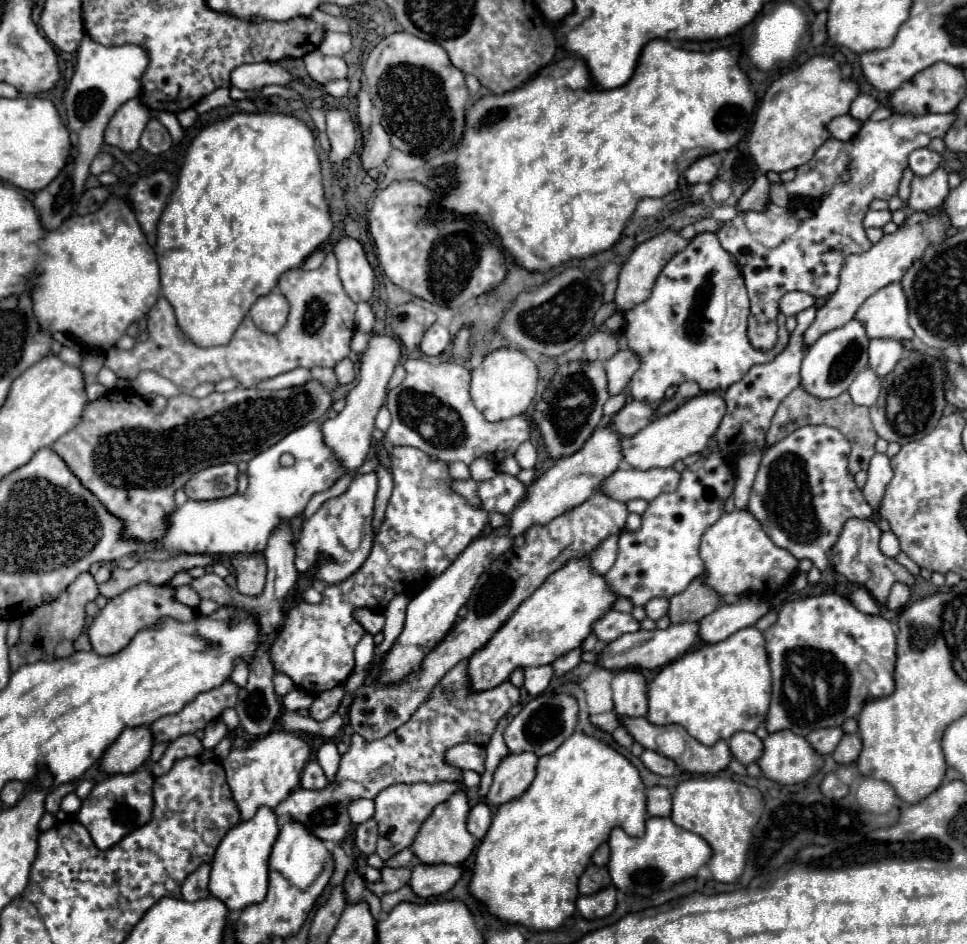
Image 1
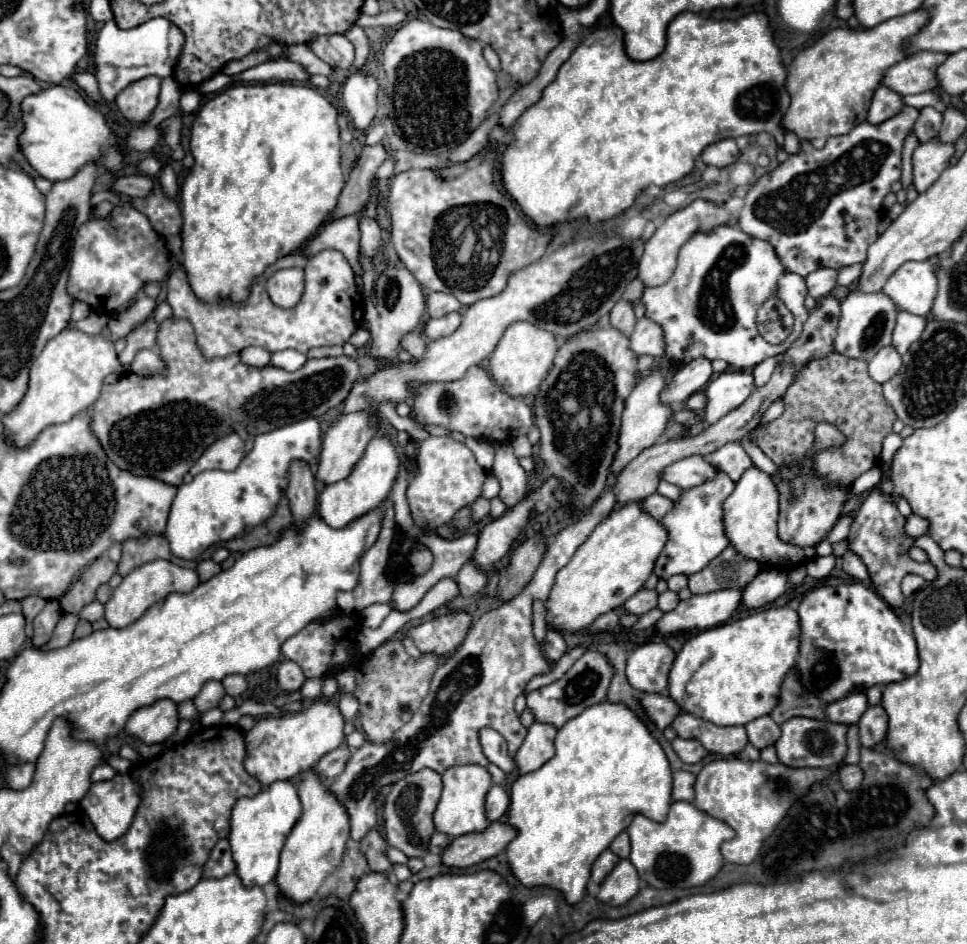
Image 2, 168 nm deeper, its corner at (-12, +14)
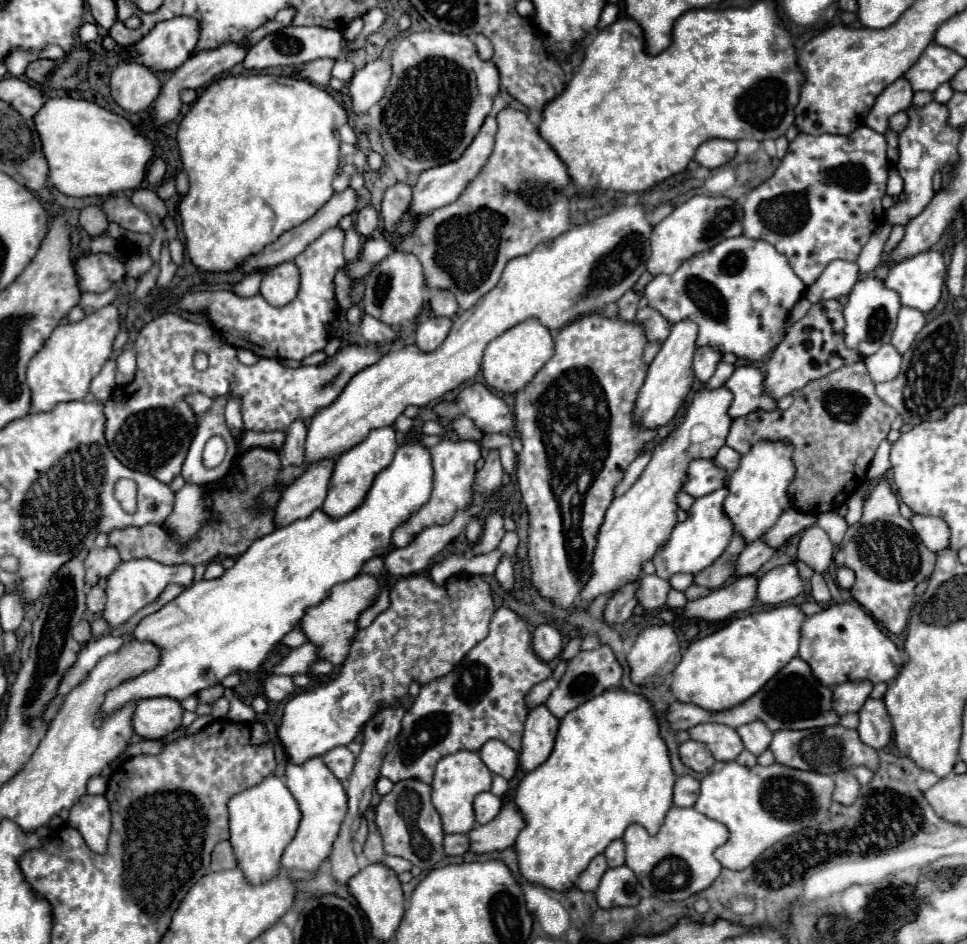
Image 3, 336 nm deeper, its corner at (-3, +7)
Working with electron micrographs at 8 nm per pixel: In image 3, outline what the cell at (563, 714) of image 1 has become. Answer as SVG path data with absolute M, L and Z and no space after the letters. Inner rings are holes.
M603 644L597 650L581 650L569 664L567 664L567 672L561 678L559 686L553 690L553 694L547 700L547 708L557 716L563 718L567 712L575 710L579 704L583 704L583 700L591 700L593 696L597 696L599 692L607 690L607 688L615 688L621 684L621 676L623 676L623 668L617 662L613 650ZM599 660L601 660L601 668L599 668Z

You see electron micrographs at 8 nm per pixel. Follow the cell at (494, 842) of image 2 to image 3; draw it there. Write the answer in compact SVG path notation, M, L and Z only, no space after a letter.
M505 798L503 808L501 808L499 816L495 816L495 820L491 820L483 826L475 826L469 832L471 852L485 854L485 852L493 852L493 850L511 848L523 826L525 826L523 814L519 812L519 808L515 806L515 802L511 798Z

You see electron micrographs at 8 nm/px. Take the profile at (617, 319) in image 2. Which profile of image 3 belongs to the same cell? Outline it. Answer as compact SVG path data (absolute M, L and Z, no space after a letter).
M627 290L627 292L619 298L619 302L617 302L617 306L619 306L619 316L617 316L617 318L621 318L621 320L633 320L633 318L635 318L635 312L637 312L639 298L641 298L639 292Z

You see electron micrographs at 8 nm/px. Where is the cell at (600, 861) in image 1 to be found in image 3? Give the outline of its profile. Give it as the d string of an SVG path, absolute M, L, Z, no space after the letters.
M615 840L607 846L605 850L605 858L609 862L609 868L617 868L617 866L623 866L625 864L625 844L623 840Z

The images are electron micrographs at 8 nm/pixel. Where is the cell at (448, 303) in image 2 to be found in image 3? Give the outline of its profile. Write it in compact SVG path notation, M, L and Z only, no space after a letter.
M447 290L431 292L429 306L431 306L431 316L447 316L447 318L457 314L457 308L459 308L455 296L451 296L451 292Z

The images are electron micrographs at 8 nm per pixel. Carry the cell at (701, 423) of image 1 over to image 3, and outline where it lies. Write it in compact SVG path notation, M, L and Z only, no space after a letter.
M739 366L725 386L735 394L729 408L731 418L747 416L757 410L777 410L777 400L765 392L765 372L757 366Z

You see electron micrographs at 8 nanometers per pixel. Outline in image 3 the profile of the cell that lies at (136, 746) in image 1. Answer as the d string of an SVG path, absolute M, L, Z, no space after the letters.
M169 696L139 700L133 714L133 728L139 736L155 740L181 724L183 708Z

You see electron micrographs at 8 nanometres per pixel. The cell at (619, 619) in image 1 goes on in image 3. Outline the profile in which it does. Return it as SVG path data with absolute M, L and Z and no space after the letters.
M657 574L643 576L643 588L639 588L639 604L645 606L645 610L659 610L665 606L667 594L671 590L669 580L659 578Z

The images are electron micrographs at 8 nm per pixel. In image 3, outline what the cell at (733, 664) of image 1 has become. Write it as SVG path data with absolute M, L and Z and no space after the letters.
M789 604L735 618L721 630L693 640L673 672L673 694L683 702L693 702L701 708L711 708L713 712L715 708L741 704L797 656L801 624L805 618L807 616L799 606Z

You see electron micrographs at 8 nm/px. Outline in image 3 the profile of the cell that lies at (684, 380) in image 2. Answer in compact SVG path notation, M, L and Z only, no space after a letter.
M701 346L701 348L697 350L695 358L693 358L693 372L695 372L695 378L705 384L705 382L713 376L717 364L721 362L721 356L723 356L723 354L717 352L717 350L713 350L711 346Z

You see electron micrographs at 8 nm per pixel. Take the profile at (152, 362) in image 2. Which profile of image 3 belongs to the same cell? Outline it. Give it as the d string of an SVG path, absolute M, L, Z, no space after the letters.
M123 350L115 362L117 362L115 370L117 386L127 386L135 378L135 354L131 350Z

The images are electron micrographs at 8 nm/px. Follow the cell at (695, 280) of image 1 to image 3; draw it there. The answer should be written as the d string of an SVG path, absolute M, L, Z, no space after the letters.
M747 236L727 238L715 248L699 252L685 260L673 274L657 274L645 288L649 306L659 310L671 324L691 318L699 326L697 346L719 348L719 352L733 352L739 358L763 360L781 340L787 328L787 316L795 302L805 294L807 286L793 272L789 260L775 250L773 244L765 240L753 240Z

